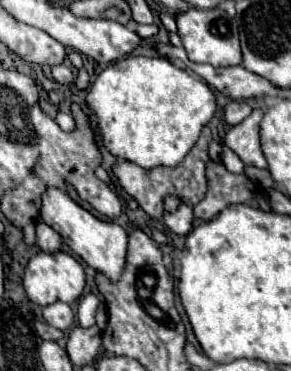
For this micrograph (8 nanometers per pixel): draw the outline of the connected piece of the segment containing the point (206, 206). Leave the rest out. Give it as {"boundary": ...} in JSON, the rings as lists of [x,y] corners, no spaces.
{"boundary":[[[209,161],[207,183],[209,183],[207,195],[203,197],[203,201],[199,201],[193,207],[197,219],[209,221],[215,215],[219,215],[227,205],[233,205],[233,203],[243,203],[255,209],[271,211],[265,191],[243,173],[233,175],[225,167]]]}

